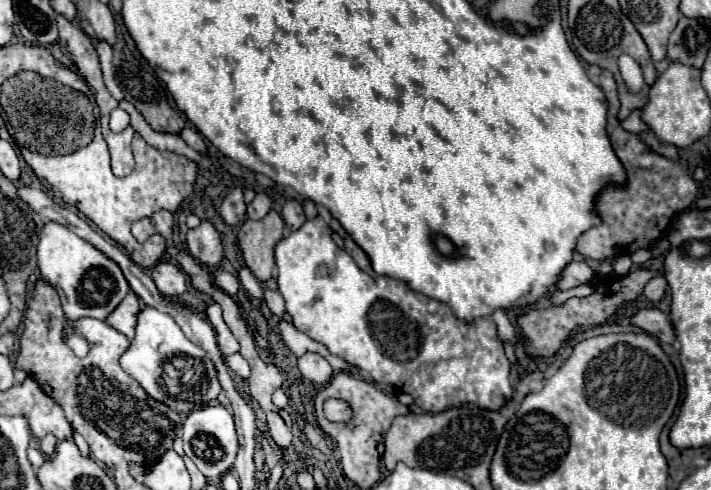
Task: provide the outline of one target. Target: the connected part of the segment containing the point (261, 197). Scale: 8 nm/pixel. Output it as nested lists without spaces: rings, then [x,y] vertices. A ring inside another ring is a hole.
[[[257,194],[251,204],[247,204],[247,218],[261,220],[271,210],[271,198],[267,194]]]

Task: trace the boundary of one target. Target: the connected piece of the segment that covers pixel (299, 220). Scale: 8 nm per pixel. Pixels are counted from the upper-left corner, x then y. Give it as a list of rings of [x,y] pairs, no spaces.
[[[287,200],[283,210],[281,210],[281,216],[285,220],[285,226],[289,230],[297,230],[303,226],[303,222],[307,220],[305,214],[303,214],[303,206],[297,202],[297,200]]]

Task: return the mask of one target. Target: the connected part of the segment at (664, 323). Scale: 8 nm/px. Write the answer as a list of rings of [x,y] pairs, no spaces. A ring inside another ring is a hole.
[[[643,308],[635,316],[631,316],[631,324],[643,328],[647,334],[657,338],[659,342],[675,342],[675,332],[669,322],[669,316],[657,308]]]

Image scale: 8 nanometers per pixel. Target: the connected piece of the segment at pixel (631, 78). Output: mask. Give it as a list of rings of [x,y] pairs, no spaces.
[[[621,56],[619,58],[619,70],[621,70],[621,76],[623,76],[627,88],[631,92],[639,92],[643,86],[643,76],[641,76],[639,64],[631,56]]]

